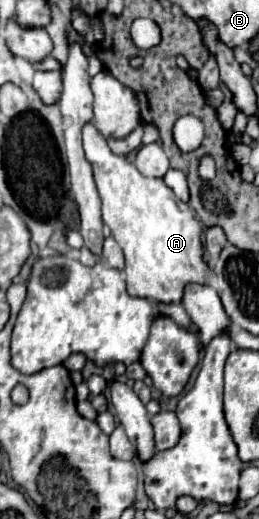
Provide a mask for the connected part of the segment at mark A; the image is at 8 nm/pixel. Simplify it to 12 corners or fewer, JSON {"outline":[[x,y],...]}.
{"outline":[[82,134],[128,294],[180,304],[210,270],[194,210]]}

